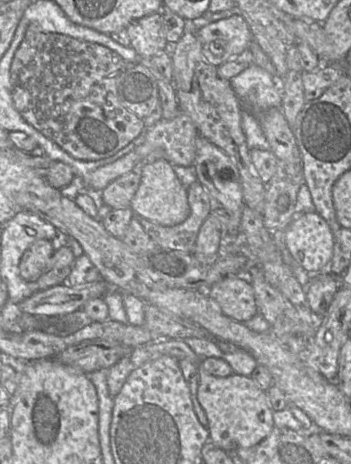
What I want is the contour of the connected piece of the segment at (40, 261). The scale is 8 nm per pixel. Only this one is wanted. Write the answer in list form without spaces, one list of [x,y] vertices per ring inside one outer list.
[[[40,239],[31,244],[20,259],[19,270],[22,279],[35,282],[43,273],[54,251],[51,240]]]

